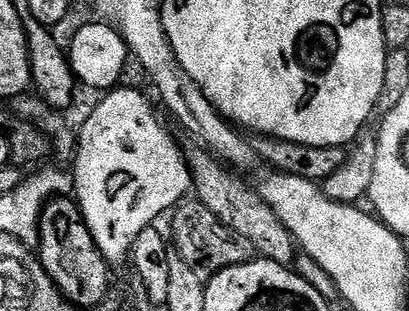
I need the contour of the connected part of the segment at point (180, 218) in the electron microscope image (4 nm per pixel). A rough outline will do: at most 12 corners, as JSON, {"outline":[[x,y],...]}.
{"outline":[[188,199],[171,217],[171,244],[207,279],[257,260],[254,243]]}

